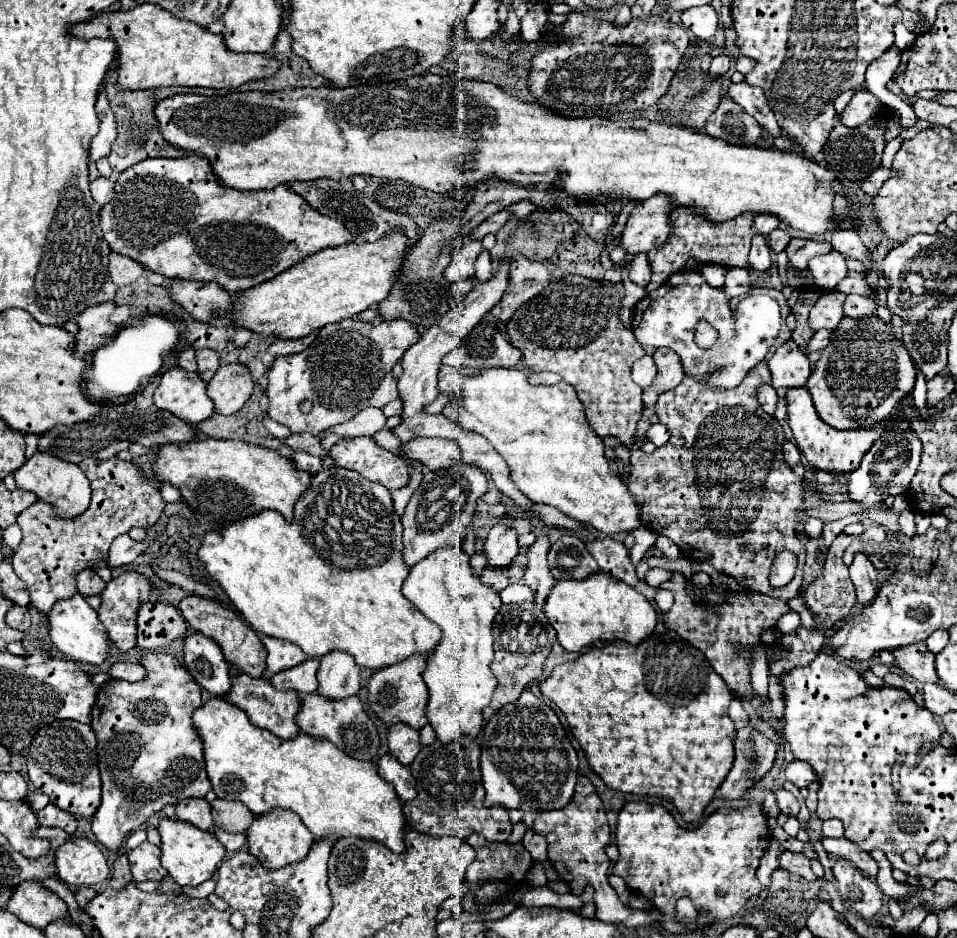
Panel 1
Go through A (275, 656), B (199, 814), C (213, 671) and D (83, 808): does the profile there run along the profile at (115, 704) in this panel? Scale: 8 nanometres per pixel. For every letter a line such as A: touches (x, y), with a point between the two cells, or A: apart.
A: apart
B: touches (189, 798)
C: touches (192, 675)
D: touches (97, 767)

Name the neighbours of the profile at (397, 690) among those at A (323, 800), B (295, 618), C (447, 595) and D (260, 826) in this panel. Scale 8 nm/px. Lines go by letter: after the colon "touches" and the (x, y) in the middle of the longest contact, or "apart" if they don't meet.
A: apart
B: touches (402, 661)
C: touches (427, 691)
D: apart

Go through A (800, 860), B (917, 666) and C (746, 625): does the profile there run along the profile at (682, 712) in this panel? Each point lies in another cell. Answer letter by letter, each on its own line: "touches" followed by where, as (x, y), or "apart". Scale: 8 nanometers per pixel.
A: apart
B: apart
C: touches (708, 661)

